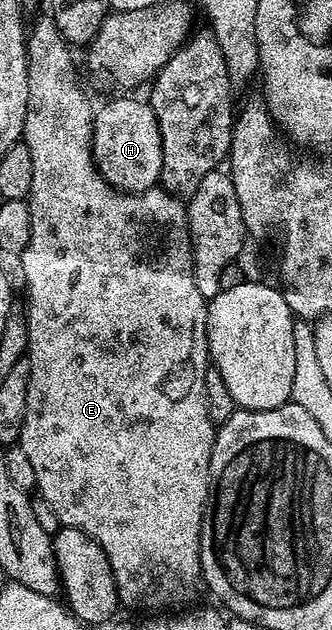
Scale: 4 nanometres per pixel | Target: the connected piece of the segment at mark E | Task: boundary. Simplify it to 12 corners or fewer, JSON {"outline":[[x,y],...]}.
{"outline":[[27,30],[17,445],[131,610],[204,593],[187,208]]}

